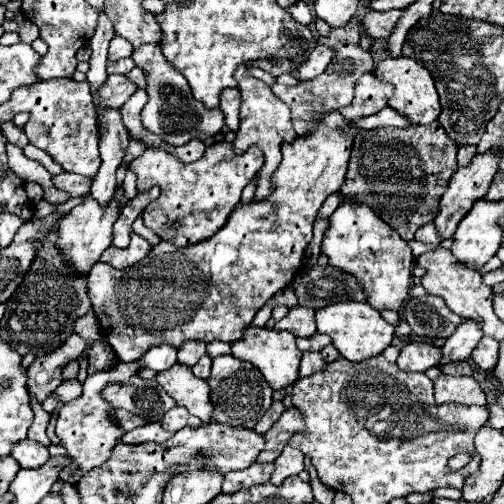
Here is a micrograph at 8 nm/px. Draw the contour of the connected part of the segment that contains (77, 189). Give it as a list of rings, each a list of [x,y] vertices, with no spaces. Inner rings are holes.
[[[62,172],[62,174],[52,178],[54,186],[58,190],[68,192],[70,196],[84,196],[84,194],[88,194],[90,186],[92,186],[92,180],[94,180],[94,176],[80,176],[80,174],[66,174],[66,172]]]

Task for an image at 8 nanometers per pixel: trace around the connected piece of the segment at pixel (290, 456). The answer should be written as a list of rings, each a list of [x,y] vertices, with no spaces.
[[[286,446],[282,450],[282,454],[276,458],[274,466],[276,466],[276,470],[274,470],[270,482],[274,486],[280,486],[286,478],[296,476],[296,474],[300,474],[304,470],[304,454],[300,450],[296,450],[296,448],[292,448],[292,446]]]

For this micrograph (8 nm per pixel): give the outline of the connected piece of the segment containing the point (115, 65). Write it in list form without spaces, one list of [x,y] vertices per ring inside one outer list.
[[[124,58],[124,60],[118,60],[118,62],[108,62],[106,72],[108,74],[128,74],[132,68],[134,68],[134,62],[130,58]]]

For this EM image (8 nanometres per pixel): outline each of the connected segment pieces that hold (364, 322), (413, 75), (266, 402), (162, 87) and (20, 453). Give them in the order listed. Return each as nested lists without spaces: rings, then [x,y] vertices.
[[[340,302],[318,310],[316,328],[320,334],[328,334],[340,356],[344,356],[350,362],[362,362],[366,358],[378,356],[384,348],[390,346],[394,338],[394,328],[380,316],[380,312],[368,308],[368,304],[364,302]]]
[[[406,56],[386,58],[386,60],[378,62],[378,66],[374,70],[374,76],[378,80],[386,80],[386,82],[394,84],[394,94],[388,100],[388,106],[394,108],[396,112],[400,112],[402,116],[406,116],[410,120],[410,124],[430,124],[438,118],[440,100],[438,100],[438,92],[436,92],[436,86],[434,86],[434,78],[416,60],[406,58]]]
[[[216,356],[212,366],[212,376],[208,378],[210,384],[210,400],[214,404],[214,420],[224,422],[230,426],[240,428],[254,428],[260,416],[270,408],[272,404],[272,388],[260,374],[256,366],[250,362],[238,360],[234,356]]]
[[[142,44],[140,48],[134,50],[132,60],[146,74],[148,102],[140,112],[142,126],[146,130],[160,136],[166,144],[172,144],[172,146],[182,146],[182,144],[188,144],[190,140],[204,142],[222,130],[222,126],[224,126],[222,112],[218,108],[208,110],[208,108],[204,108],[204,104],[194,100],[192,92],[186,84],[186,78],[180,76],[180,72],[164,58],[158,44]]]
[[[24,440],[12,448],[12,458],[20,464],[20,468],[40,468],[48,458],[48,448],[36,444],[32,440]]]

